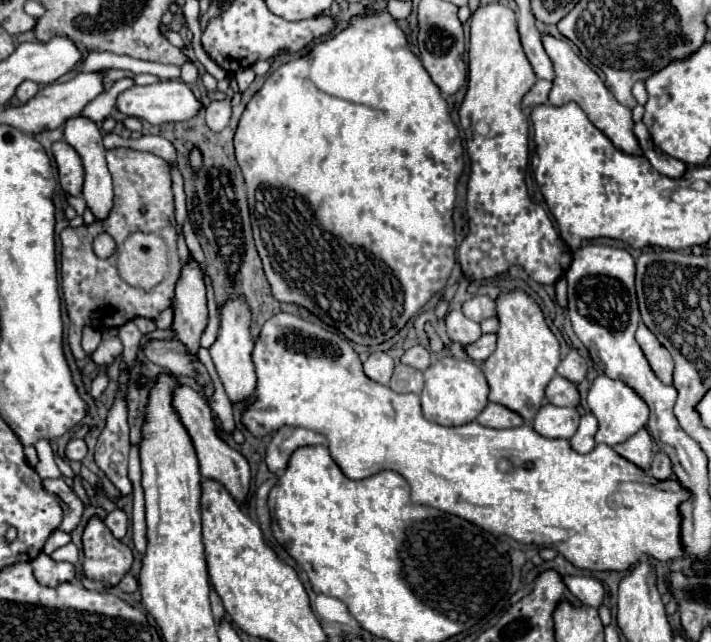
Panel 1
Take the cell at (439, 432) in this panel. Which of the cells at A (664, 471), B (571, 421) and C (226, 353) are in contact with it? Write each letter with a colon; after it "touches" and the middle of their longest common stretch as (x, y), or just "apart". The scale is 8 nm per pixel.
A: touches (655, 477)
B: touches (546, 436)
C: touches (254, 368)

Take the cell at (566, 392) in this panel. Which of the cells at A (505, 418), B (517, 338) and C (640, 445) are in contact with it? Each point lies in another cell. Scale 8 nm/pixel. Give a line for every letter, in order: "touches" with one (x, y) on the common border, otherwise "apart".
A: apart
B: touches (545, 388)
C: apart

